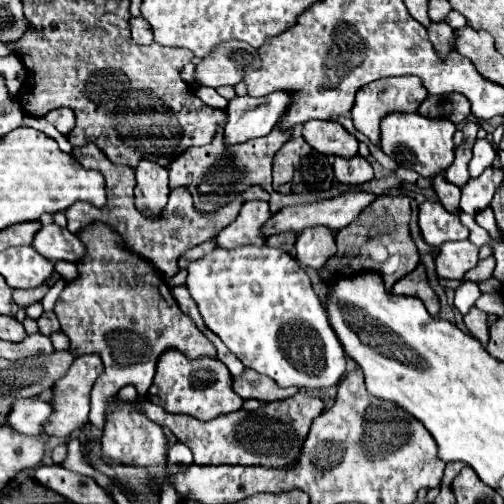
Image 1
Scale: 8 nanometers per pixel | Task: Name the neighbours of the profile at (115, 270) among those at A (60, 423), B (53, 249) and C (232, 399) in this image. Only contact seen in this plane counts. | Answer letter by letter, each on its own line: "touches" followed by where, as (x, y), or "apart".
A: touches (94, 380)
B: touches (84, 247)
C: touches (183, 354)

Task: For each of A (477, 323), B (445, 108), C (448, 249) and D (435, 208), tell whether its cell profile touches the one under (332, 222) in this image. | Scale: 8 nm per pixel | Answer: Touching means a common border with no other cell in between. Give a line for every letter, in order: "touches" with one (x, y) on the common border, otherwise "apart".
A: apart
B: apart
C: apart
D: apart

